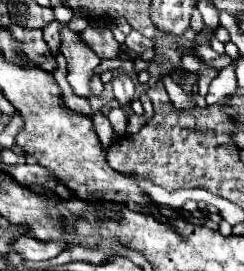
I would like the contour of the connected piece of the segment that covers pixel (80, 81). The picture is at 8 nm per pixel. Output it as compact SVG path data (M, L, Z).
M67 24L61 28L61 54L67 58L67 80L79 96L89 96L89 80L95 76L93 68L99 66L101 58L93 54L89 46L79 42L79 32L71 30Z

